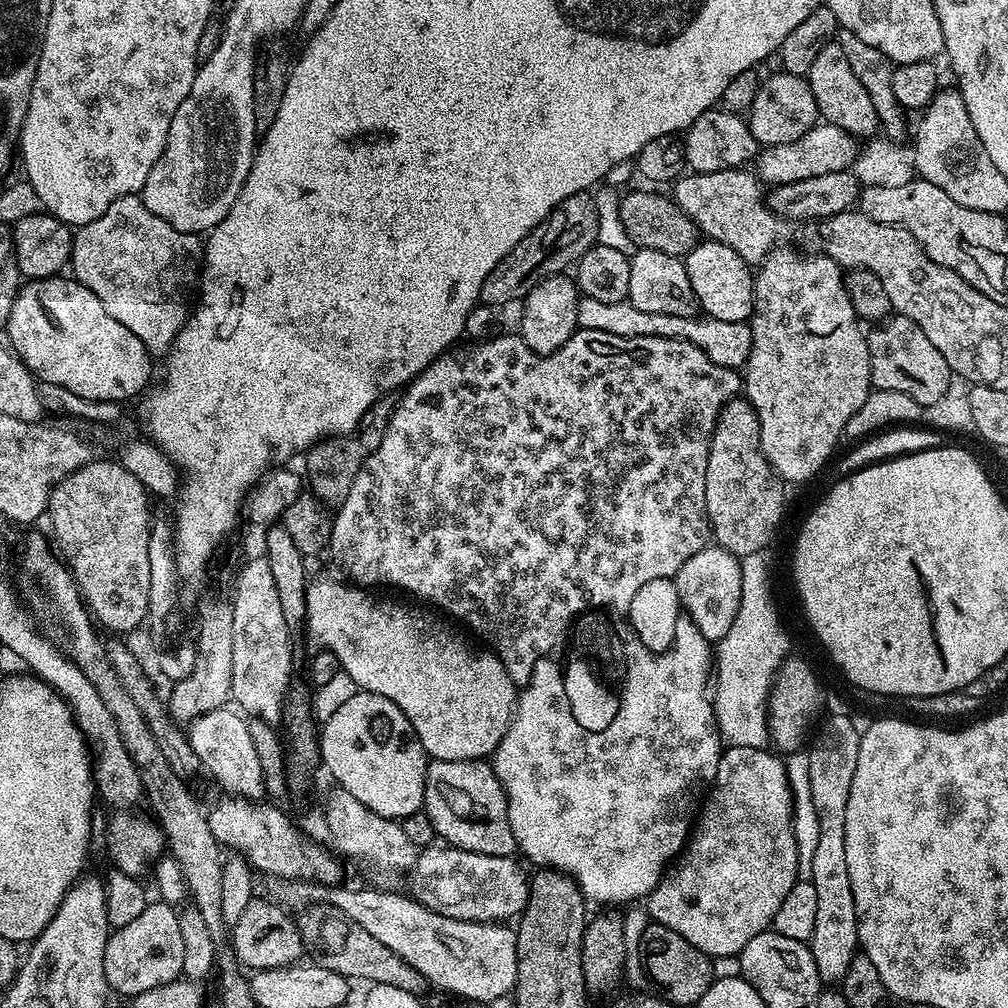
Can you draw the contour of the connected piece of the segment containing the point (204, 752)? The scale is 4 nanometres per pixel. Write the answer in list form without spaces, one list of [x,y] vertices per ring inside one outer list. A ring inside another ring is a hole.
[[[225,706],[193,720],[188,728],[188,740],[198,754],[203,769],[212,774],[227,795],[258,800],[266,791],[255,735],[253,729],[248,728],[247,719],[239,711],[236,713],[230,709]]]

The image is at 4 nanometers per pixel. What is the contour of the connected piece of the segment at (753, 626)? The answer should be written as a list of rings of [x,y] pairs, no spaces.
[[[764,552],[743,557],[741,605],[732,627],[714,648],[714,683],[710,688],[712,713],[716,716],[720,739],[728,746],[763,748],[769,743],[768,698],[776,672],[790,652],[788,636],[772,601],[766,557]]]

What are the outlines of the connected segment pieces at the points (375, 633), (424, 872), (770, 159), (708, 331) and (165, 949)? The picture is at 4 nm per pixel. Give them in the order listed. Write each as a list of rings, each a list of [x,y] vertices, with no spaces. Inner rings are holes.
[[[313,579],[309,583],[308,597],[306,598],[306,614],[308,615],[306,636],[309,636],[317,644],[315,647],[320,650],[332,652],[334,658],[338,658],[343,672],[354,680],[359,691],[373,692],[390,702],[394,702],[394,706],[398,706],[398,710],[402,710],[402,714],[406,714],[410,726],[414,726],[414,730],[422,742],[425,753],[432,760],[482,760],[491,757],[498,745],[502,742],[502,738],[512,721],[512,716],[516,713],[518,686],[510,678],[508,671],[499,662],[484,664],[483,658],[475,656],[472,653],[471,646],[462,637],[455,636],[442,621],[435,620],[434,617],[427,616],[424,612],[415,612],[412,608],[403,608],[402,605],[395,604],[392,600],[379,600],[376,594],[373,594],[371,591],[365,590],[363,587],[351,582],[345,582],[343,579],[340,580]]]
[[[451,846],[439,847],[428,848],[425,852],[423,849],[416,862],[414,896],[421,904],[446,918],[473,920],[479,924],[508,922],[511,916],[521,915],[527,906],[530,876],[520,869],[519,859],[474,854]]]
[[[818,122],[802,138],[789,144],[769,144],[759,149],[754,160],[754,171],[765,185],[800,182],[822,174],[851,169],[858,153],[857,137],[827,122]]]
[[[580,296],[578,302],[578,325],[590,330],[602,330],[606,334],[618,334],[626,338],[670,338],[671,340],[689,340],[710,362],[737,370],[748,363],[752,345],[752,325],[748,322],[722,322],[713,320],[707,314],[679,316],[678,314],[649,314],[638,310],[638,306],[627,302],[598,302],[589,296]]]
[[[149,902],[146,910],[134,918],[127,926],[115,929],[109,935],[104,951],[104,965],[106,966],[106,982],[113,993],[121,992],[127,998],[133,998],[146,990],[154,990],[163,984],[177,979],[183,973],[183,942],[180,929],[180,916],[173,905],[165,902]]]

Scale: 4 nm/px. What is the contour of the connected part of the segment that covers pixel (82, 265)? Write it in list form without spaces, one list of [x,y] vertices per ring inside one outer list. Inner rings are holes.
[[[134,195],[118,198],[118,202],[114,202],[98,218],[94,218],[94,222],[81,224],[75,229],[72,237],[70,272],[76,281],[82,286],[86,286],[86,290],[90,290],[94,294],[94,298],[98,298],[98,302],[102,302],[102,306],[106,306],[106,314],[110,314],[110,318],[115,318],[117,322],[122,322],[122,326],[126,326],[126,330],[130,330],[130,334],[135,334],[142,342],[142,346],[146,346],[148,353],[153,357],[159,358],[159,356],[163,357],[172,349],[172,344],[176,340],[177,334],[184,329],[184,324],[188,321],[190,315],[188,299],[191,296],[193,299],[194,289],[197,287],[202,271],[203,259],[204,244],[197,233],[174,230],[174,226],[170,226],[170,222],[162,222],[162,218],[158,218],[158,214],[150,214],[150,210],[146,210],[143,199],[139,195]]]

